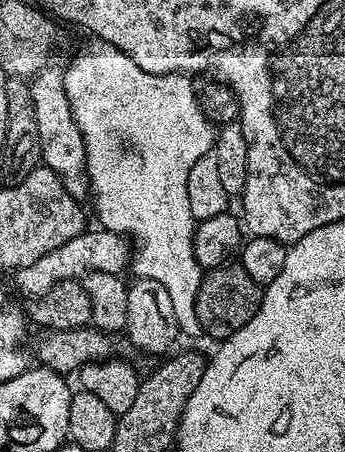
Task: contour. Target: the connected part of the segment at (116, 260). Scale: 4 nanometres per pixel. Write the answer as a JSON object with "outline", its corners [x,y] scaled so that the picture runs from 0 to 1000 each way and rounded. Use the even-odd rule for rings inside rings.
{"outline":[[[252,509],[220,527],[186,535],[186,544],[162,544],[151,562],[128,562],[128,571],[104,571],[93,588],[70,588],[49,595],[52,637],[78,646],[78,657],[107,659],[125,646],[142,642],[151,631],[177,619],[209,619],[252,611],[261,602],[336,602],[351,604],[354,591],[371,584],[371,531],[368,524],[304,509]]]}

